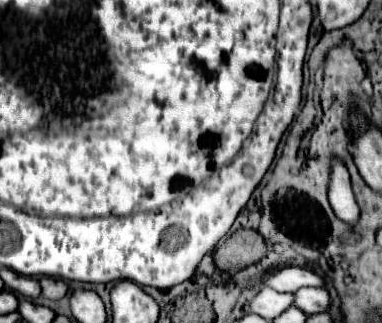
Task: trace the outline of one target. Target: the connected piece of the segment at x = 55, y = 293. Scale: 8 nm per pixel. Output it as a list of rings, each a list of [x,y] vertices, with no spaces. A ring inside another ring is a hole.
[[[41,277],[41,287],[43,287],[43,295],[47,299],[63,299],[67,295],[67,283],[63,279],[55,279],[55,277]]]

